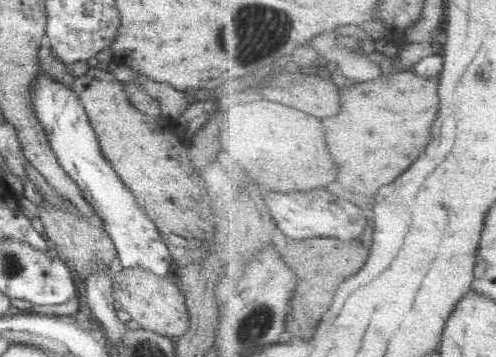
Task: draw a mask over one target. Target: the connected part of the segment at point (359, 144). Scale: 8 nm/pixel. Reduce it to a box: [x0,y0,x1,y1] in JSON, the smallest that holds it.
[324,70,442,209]

